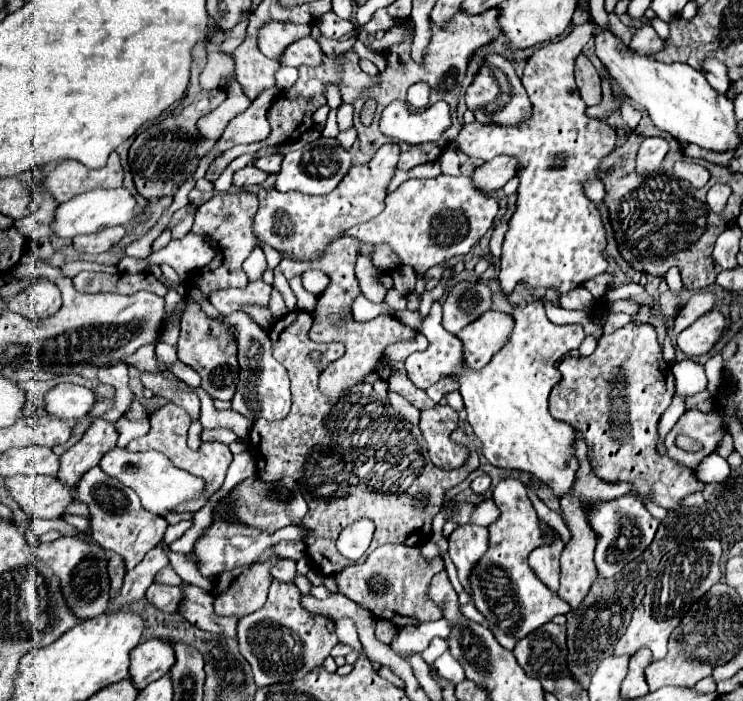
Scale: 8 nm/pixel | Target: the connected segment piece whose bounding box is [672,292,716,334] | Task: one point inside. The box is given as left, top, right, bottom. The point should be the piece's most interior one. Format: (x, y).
(702, 302)

